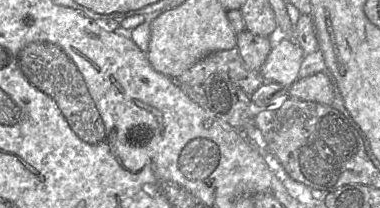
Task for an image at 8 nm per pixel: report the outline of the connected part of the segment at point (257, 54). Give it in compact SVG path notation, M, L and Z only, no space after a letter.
M246 29L236 36L236 48L245 67L250 71L260 72L271 50L268 37L252 34Z

